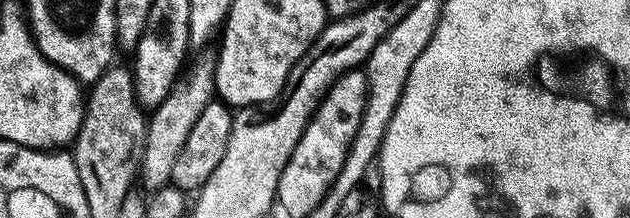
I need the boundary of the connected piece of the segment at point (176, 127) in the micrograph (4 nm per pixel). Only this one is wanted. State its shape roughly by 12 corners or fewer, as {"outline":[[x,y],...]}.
{"outline":[[217,53],[184,66],[145,126],[140,184],[170,184],[171,167],[215,99]]}

